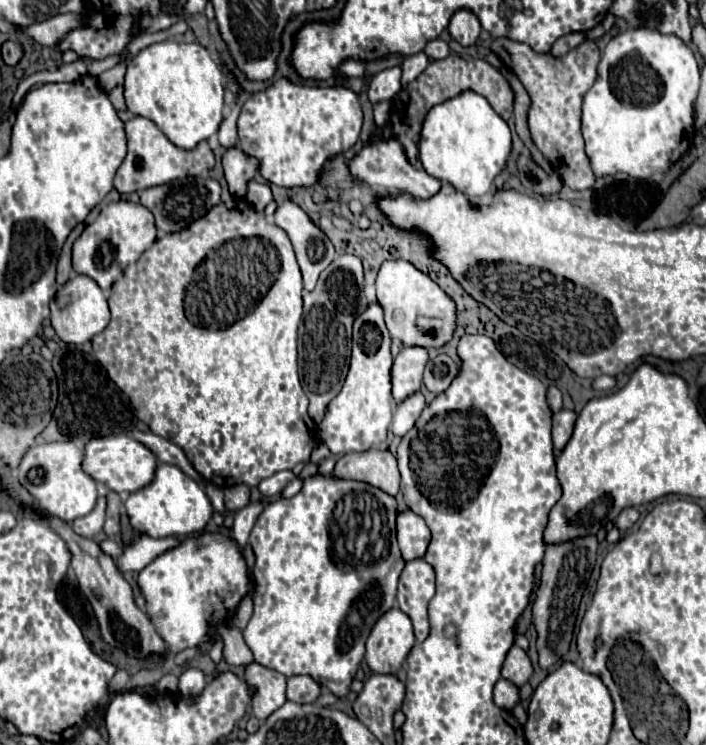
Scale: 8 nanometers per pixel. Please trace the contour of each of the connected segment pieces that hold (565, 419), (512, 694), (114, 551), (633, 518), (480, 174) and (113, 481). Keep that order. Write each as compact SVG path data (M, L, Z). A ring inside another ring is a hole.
M561 409L559 413L553 415L553 445L557 451L561 451L571 439L575 419L577 419L575 411L569 411L569 409Z
M499 679L493 687L493 701L501 709L513 709L515 703L519 701L519 691L511 681Z
M105 539L105 541L101 541L101 543L99 543L99 547L101 547L101 551L103 551L103 553L107 553L107 555L109 555L109 557L113 557L113 559L115 559L115 557L119 557L119 555L123 553L123 547L121 547L115 539Z
M623 509L621 515L617 517L617 527L619 527L619 531L631 529L631 527L637 523L637 519L639 519L639 511L637 511L637 509Z
M463 91L439 105L433 105L423 121L419 137L419 159L429 175L451 183L471 199L483 197L493 179L503 171L511 153L511 131L507 123L493 111L489 101L475 93Z
M107 435L107 437L95 437L85 445L85 455L81 463L83 471L95 479L97 483L109 487L115 493L121 491L139 491L139 487L145 487L151 483L157 467L155 455L143 447L143 443L131 439L129 435Z

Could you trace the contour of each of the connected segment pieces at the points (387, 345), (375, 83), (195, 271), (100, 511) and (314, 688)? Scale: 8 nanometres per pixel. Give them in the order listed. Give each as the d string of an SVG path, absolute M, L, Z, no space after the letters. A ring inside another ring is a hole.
M373 303L361 317L355 319L353 355L347 379L339 395L327 405L325 417L319 423L319 439L333 455L347 455L353 451L363 453L387 439L387 427L393 417L391 365L391 337L383 321L383 309L379 303Z
M391 67L375 75L369 83L369 99L371 103L393 99L401 89L401 67Z
M235 197L231 201L221 201L211 211L207 211L207 215L203 215L203 219L197 219L195 223L191 223L191 227L157 239L135 263L131 263L127 267L127 271L123 271L121 279L117 279L113 283L111 295L109 295L111 323L105 327L105 331L101 331L99 335L93 337L93 355L105 367L105 371L109 373L113 383L129 397L131 405L137 411L137 417L143 423L147 423L155 435L161 435L161 437L173 441L175 445L179 445L185 451L191 465L207 481L219 485L219 487L231 487L237 483L257 487L259 481L271 477L273 473L283 471L283 469L293 469L297 463L309 461L309 455L311 455L313 447L317 445L317 441L309 441L307 395L301 389L299 373L297 373L297 329L299 329L301 315L303 315L301 289L303 289L301 271L295 261L295 253L293 253L287 233L281 227L267 223L263 213L255 211L255 207L245 199ZM275 249L277 249L281 269L279 269L275 283L259 299L259 291L257 291L259 269L265 269L267 275L271 275L269 263L261 261L261 259L271 257L271 251L275 251Z
M101 495L89 515L77 517L73 521L73 531L81 537L95 537L97 533L101 533L103 523L105 523L105 507L107 507L107 499L105 495Z
M295 675L287 679L287 699L295 703L313 703L321 687L309 675Z

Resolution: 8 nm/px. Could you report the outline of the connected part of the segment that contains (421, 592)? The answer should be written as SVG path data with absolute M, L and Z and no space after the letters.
M413 559L405 563L399 577L397 603L403 613L413 621L415 641L421 643L429 635L427 603L435 595L435 571L425 559Z

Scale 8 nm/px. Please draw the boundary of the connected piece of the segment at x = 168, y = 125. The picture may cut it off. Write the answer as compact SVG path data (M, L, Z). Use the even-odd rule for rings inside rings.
M161 41L141 49L125 73L125 103L133 115L151 119L177 147L191 149L217 133L223 121L225 81L209 51L197 43Z

